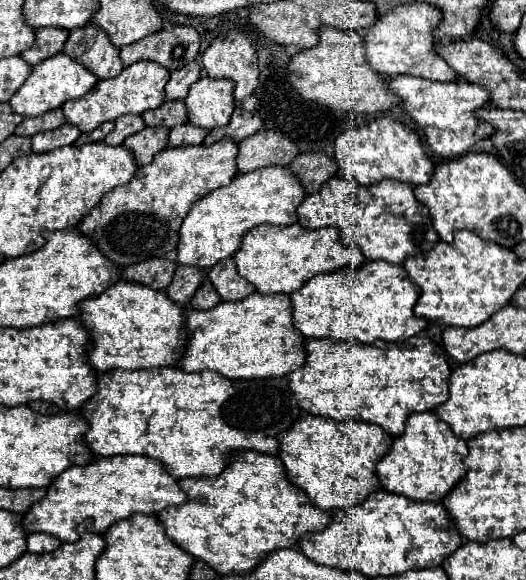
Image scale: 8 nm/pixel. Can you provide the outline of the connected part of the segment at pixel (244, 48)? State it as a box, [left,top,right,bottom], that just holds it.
[202,32,258,102]

